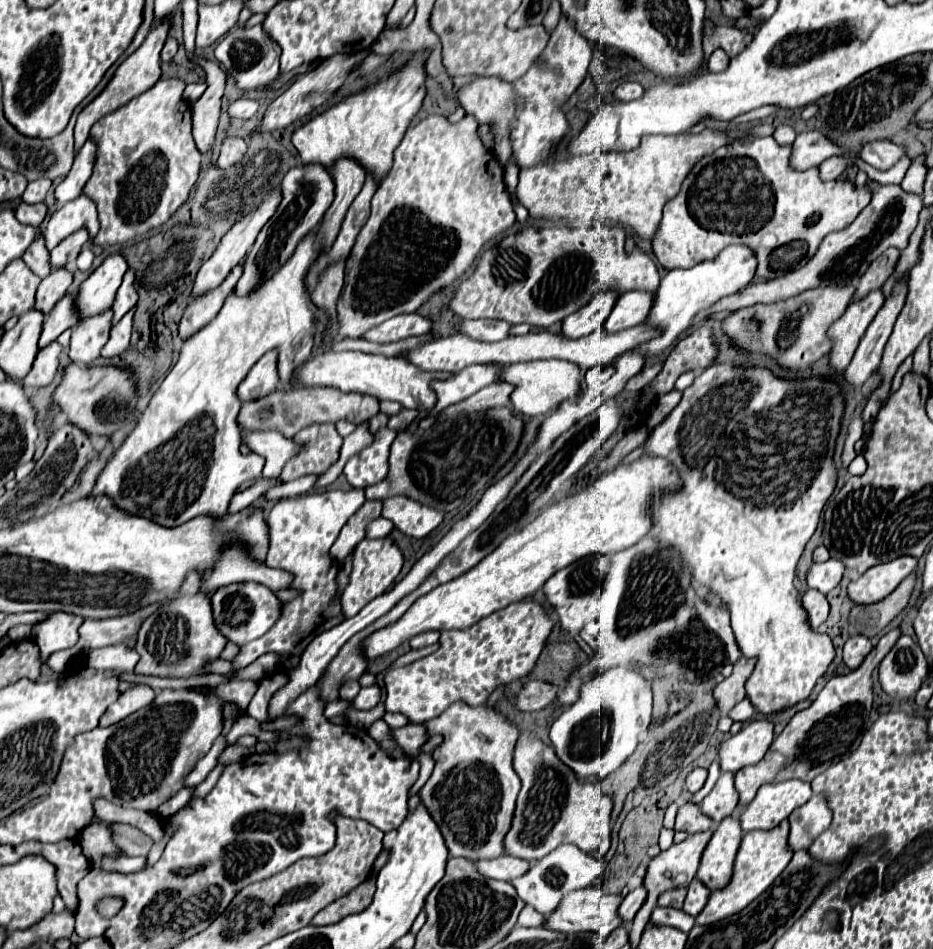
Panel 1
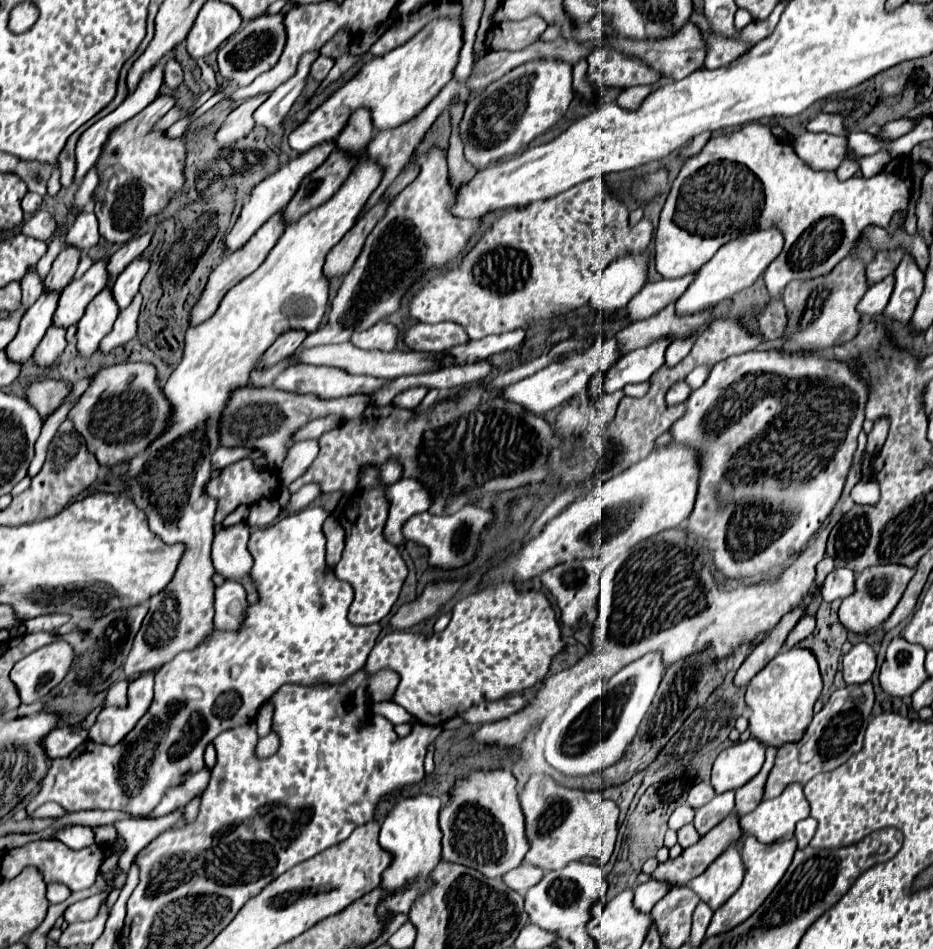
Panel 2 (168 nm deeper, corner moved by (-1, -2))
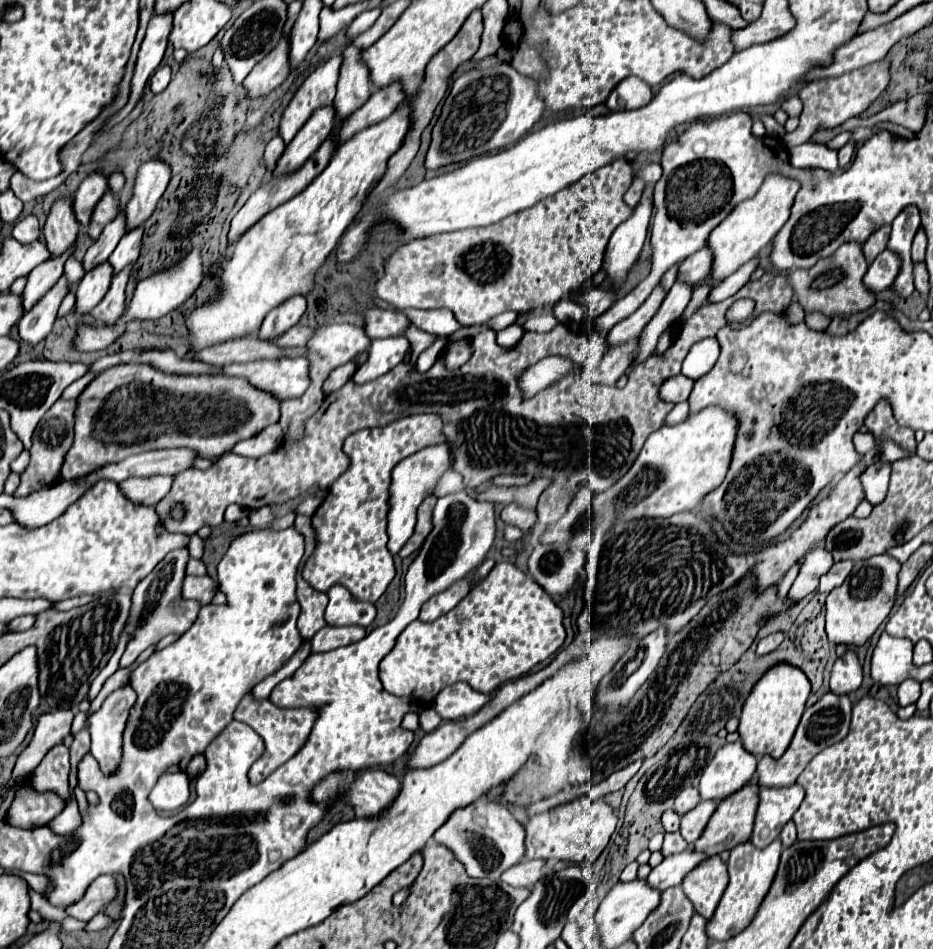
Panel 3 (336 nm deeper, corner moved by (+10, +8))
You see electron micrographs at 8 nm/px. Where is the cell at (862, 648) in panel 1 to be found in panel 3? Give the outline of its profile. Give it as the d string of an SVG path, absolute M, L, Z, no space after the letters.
M846 650L832 666L830 690L836 694L852 694L862 684L862 666L858 662L858 654L854 650Z

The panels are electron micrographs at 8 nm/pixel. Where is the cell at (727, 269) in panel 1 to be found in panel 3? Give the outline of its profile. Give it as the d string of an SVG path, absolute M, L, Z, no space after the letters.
M772 174L764 180L762 188L754 198L740 202L740 206L736 206L736 210L732 210L732 214L712 230L708 238L708 248L712 252L712 270L708 280L722 282L730 274L734 274L742 264L756 258L756 254L760 254L760 250L770 244L770 240L776 236L776 232L786 224L790 216L790 206L794 202L796 190L796 180Z

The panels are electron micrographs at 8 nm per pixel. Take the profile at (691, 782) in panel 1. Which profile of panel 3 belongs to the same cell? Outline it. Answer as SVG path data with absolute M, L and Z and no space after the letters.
M686 786L678 792L676 796L676 802L674 802L674 810L678 814L686 814L688 810L692 810L692 806L696 806L700 802L700 794L698 794L698 788L694 786Z

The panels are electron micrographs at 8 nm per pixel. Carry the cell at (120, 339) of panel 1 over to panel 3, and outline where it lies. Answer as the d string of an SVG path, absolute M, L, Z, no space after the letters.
M124 268L120 274L116 274L112 278L112 284L110 284L110 290L108 294L104 296L104 300L90 312L94 320L98 322L104 322L104 324L114 324L118 322L118 318L124 314L124 290L126 290L126 284L128 284L128 278L130 278L130 268Z

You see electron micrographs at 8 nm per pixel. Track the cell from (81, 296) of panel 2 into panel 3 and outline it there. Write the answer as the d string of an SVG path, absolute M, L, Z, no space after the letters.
M120 212L120 216L116 220L112 220L104 232L100 234L100 238L88 248L84 260L82 260L82 268L84 272L90 272L92 268L96 268L98 264L106 262L108 256L114 252L114 248L118 246L120 238L124 236L124 212Z

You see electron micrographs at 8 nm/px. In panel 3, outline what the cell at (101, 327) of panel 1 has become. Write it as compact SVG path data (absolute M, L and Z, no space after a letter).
M102 262L94 270L90 270L82 278L82 282L76 286L76 308L74 308L74 312L80 316L90 314L90 310L94 306L98 306L98 302L108 292L110 280L112 280L112 266L108 262Z

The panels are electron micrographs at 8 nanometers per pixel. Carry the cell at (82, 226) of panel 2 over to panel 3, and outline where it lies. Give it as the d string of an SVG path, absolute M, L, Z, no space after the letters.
M90 174L82 182L82 186L74 194L74 202L72 202L74 216L80 226L88 226L90 214L92 214L96 202L102 198L106 188L108 188L108 182L106 182L106 176L102 176L102 174Z

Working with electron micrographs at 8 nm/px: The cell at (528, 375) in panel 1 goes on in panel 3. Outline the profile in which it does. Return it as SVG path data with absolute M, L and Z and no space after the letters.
M542 312L538 316L530 316L526 322L524 322L524 328L526 330L550 330L552 326L556 326L556 316L552 312Z

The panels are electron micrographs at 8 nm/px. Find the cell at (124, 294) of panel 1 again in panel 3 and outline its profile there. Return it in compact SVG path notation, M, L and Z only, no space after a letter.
M136 228L136 230L124 234L122 242L116 246L116 250L112 252L112 256L108 258L108 262L114 268L114 274L118 274L128 264L134 264L138 260L140 246L142 246L142 228Z

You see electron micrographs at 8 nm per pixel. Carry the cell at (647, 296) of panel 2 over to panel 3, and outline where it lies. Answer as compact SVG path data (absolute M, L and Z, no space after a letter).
M708 248L698 250L696 254L692 254L686 260L682 260L680 268L678 268L678 282L696 284L700 280L706 280L708 278L708 262L710 260L712 260L712 254L708 254Z

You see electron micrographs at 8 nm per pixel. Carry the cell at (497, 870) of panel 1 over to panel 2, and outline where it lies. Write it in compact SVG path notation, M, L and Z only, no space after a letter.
M521 864L519 868L507 872L507 874L503 876L503 882L505 882L511 890L515 890L515 892L519 892L519 894L525 894L525 890L529 890L529 888L535 886L535 884L539 884L541 878L543 878L543 870L541 870L541 868L535 868L535 866L531 866L531 864Z

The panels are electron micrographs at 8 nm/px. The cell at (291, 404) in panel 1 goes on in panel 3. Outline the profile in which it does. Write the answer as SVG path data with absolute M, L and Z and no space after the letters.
M118 364L118 366L112 366L112 368L106 368L104 372L100 372L86 388L84 392L76 398L76 424L74 424L74 444L72 448L68 450L66 454L66 460L64 460L64 466L62 466L62 472L60 472L60 478L62 480L68 480L68 478L78 478L78 476L84 476L104 464L110 464L110 462L120 462L132 454L140 454L144 450L158 450L158 448L194 448L194 450L200 450L200 456L206 456L206 458L212 458L212 456L222 456L224 452L228 452L236 442L244 440L244 438L252 438L256 436L260 430L264 430L268 424L274 424L278 422L280 418L280 400L276 400L270 392L264 392L264 390L258 390L254 388L246 378L236 378L236 376L226 376L226 374L218 374L218 376L176 376L176 374L164 374L148 364Z

